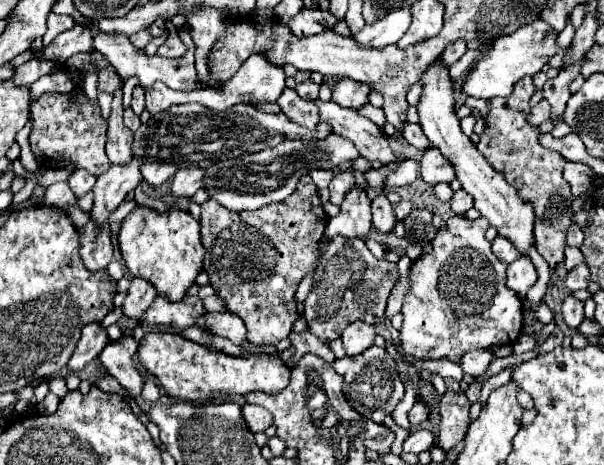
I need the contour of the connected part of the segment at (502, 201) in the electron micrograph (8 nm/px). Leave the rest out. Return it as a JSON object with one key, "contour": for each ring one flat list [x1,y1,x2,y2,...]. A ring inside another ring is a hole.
{"contour":[[428,66,428,70,422,74,424,92,420,96,418,104,418,116,420,126,434,148,438,148,456,170,456,178,462,182,462,188,474,198,474,208,498,230,500,236,508,238,522,256,528,256,530,248,534,246,534,208,528,200,520,198,518,190,506,180,502,172,498,172,476,148,476,144,462,132,460,120,454,112,454,100,452,100,452,82,448,76,448,70,444,66]]}

